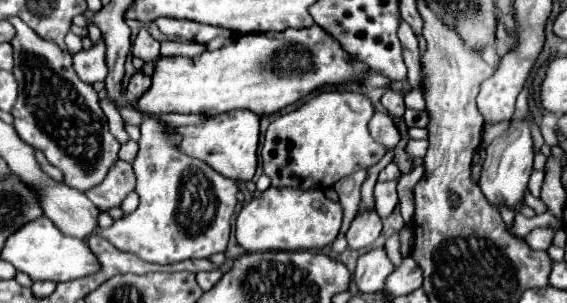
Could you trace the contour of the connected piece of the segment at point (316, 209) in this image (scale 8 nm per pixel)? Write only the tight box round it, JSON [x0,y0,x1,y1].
[235,188,343,252]

